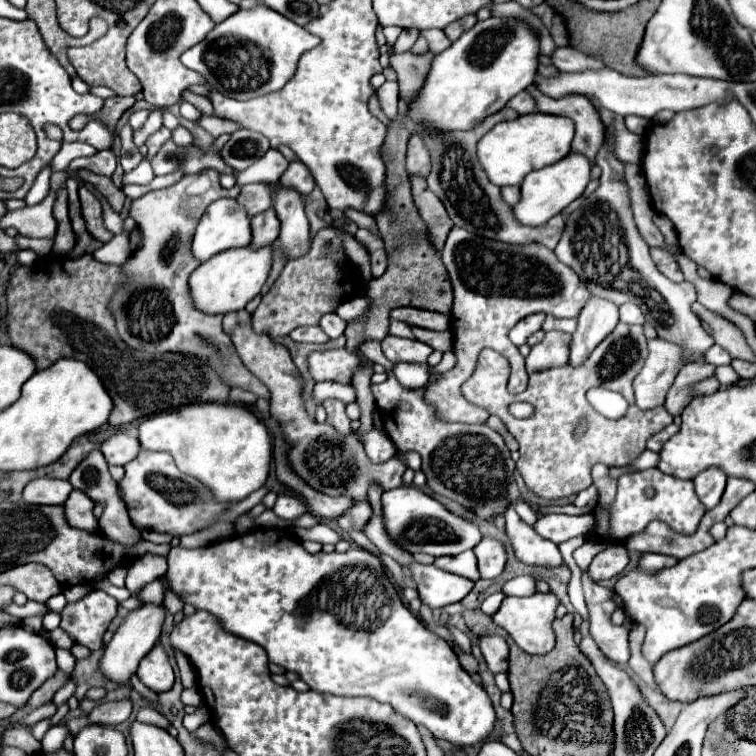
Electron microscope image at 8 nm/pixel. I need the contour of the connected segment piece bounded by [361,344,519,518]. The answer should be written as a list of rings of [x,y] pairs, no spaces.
[[[363,344],[361,352],[369,358],[369,362],[377,362],[386,369],[387,380],[383,384],[371,386],[385,432],[401,454],[421,454],[425,476],[433,492],[467,506],[479,518],[499,516],[509,504],[519,500],[519,490],[513,476],[515,462],[511,460],[509,448],[505,446],[505,440],[499,432],[487,424],[459,424],[437,418],[435,408],[425,402],[427,386],[417,390],[403,388],[393,376],[394,364],[383,356],[379,344]]]

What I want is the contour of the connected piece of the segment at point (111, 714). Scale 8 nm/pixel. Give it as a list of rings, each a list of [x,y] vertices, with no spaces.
[[[119,700],[119,702],[101,702],[99,706],[93,708],[89,714],[89,720],[93,724],[121,724],[125,722],[133,712],[133,702],[131,700]]]

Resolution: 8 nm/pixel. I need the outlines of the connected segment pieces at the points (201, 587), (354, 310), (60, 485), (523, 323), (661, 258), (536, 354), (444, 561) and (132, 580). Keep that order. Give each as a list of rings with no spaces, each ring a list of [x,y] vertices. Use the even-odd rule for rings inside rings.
[[[259,528],[195,550],[175,546],[167,558],[171,588],[183,602],[193,604],[197,610],[213,612],[225,630],[263,646],[269,662],[299,674],[311,690],[337,696],[369,696],[391,704],[405,718],[423,724],[435,738],[449,740],[457,746],[473,746],[491,736],[497,714],[489,694],[461,668],[451,646],[427,630],[401,602],[397,588],[387,578],[375,554],[359,548],[349,548],[343,554],[309,554],[289,530]]]
[[[366,296],[352,297],[344,301],[337,309],[337,314],[346,322],[358,319],[369,308],[369,300]]]
[[[37,478],[29,482],[23,490],[23,500],[29,504],[49,504],[61,506],[69,498],[73,486],[69,480],[55,480],[55,478]]]
[[[537,312],[537,314],[531,314],[531,316],[519,320],[517,326],[509,332],[511,342],[513,342],[515,346],[523,346],[523,344],[527,342],[527,338],[529,338],[533,332],[541,330],[543,320],[545,320],[545,314],[543,314],[543,312]]]
[[[653,248],[651,256],[653,256],[653,262],[655,262],[655,266],[659,268],[659,272],[663,276],[667,276],[673,282],[683,282],[683,274],[681,274],[681,270],[679,270],[679,266],[677,266],[677,262],[671,254],[667,254],[665,250]]]
[[[549,332],[541,344],[531,348],[531,354],[527,356],[527,372],[535,374],[545,368],[565,366],[567,358],[569,358],[567,336],[561,332]]]
[[[473,550],[469,552],[461,552],[457,556],[443,556],[443,558],[435,558],[435,564],[439,568],[445,568],[447,572],[465,576],[469,580],[479,580],[479,568],[477,568],[477,558],[473,554]]]
[[[157,554],[139,556],[129,566],[125,586],[131,592],[131,596],[127,600],[123,600],[121,606],[127,610],[133,610],[139,604],[137,592],[155,578],[163,576],[165,572],[167,572],[167,558],[165,556],[157,556]]]

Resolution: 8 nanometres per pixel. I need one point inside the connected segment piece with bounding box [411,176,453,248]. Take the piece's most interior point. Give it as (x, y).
(431, 210)

